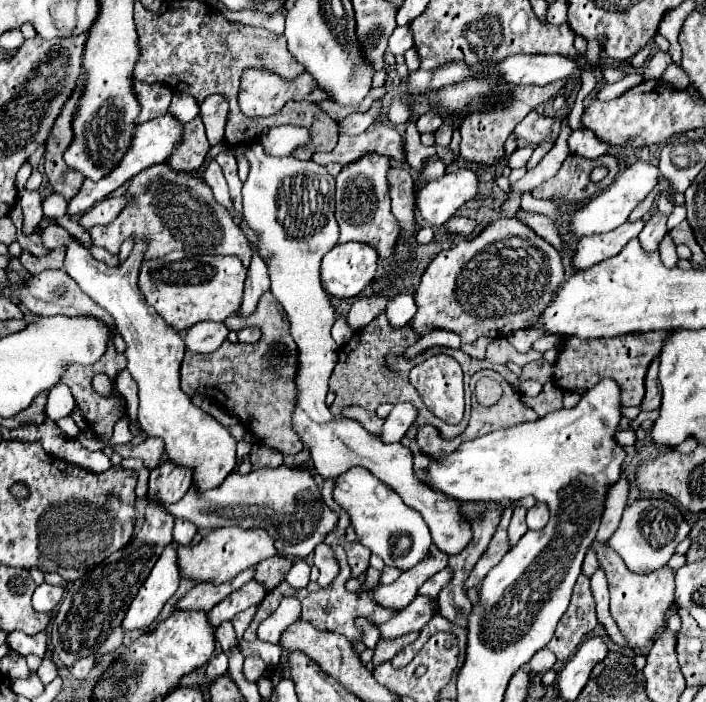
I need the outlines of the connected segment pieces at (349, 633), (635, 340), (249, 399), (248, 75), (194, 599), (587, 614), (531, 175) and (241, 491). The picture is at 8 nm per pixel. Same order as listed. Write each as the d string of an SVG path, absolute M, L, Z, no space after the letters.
M335 546L332 549L339 562L341 571L339 571L333 583L331 583L331 587L329 587L329 589L319 589L319 585L311 581L311 583L309 583L307 587L303 587L303 589L293 589L287 581L283 581L283 583L277 585L273 591L269 591L269 595L257 605L257 613L253 615L249 627L247 627L245 635L243 635L245 639L251 639L251 641L253 641L253 639L257 637L257 627L259 627L259 623L261 623L263 619L267 619L267 617L277 609L279 601L281 601L285 595L293 595L293 597L297 597L297 599L303 603L303 613L301 613L303 619L307 619L307 621L311 621L313 625L317 625L317 629L329 629L329 631L343 633L349 641L353 641L353 639L359 639L359 641L361 641L361 635L359 635L359 631L355 629L355 623L353 623L355 617L367 617L367 619L371 619L375 625L381 625L381 623L389 621L389 619L397 613L395 609L383 607L383 605L379 605L379 603L373 599L373 593L375 593L377 587L367 589L367 591L361 591L361 593L357 593L357 591L355 591L355 593L347 591L345 583L351 578L351 569L349 569L349 563L347 563L345 550L341 546Z
M647 331L647 333L627 333L617 337L599 337L599 339L579 339L565 337L561 345L559 359L555 363L555 385L565 391L583 393L585 389L597 385L601 379L609 377L621 385L621 401L625 407L639 407L645 393L645 373L647 365L659 357L661 343L665 339L663 331Z
M263 293L259 305L251 317L233 315L225 321L229 329L239 329L239 325L255 325L261 329L261 339L253 345L235 345L225 341L217 351L209 355L197 355L187 351L181 365L181 389L193 397L203 393L217 399L221 407L237 415L247 431L257 439L257 443L281 451L283 455L295 455L303 449L299 435L293 431L293 409L297 403L297 361L299 349L289 331L289 319L281 303L271 295Z
M245 69L241 75L241 89L239 89L239 107L249 117L267 117L281 111L287 101L321 101L327 99L325 91L313 83L309 73L301 73L295 79L287 81L285 77L269 71L269 69Z
M255 567L239 573L237 577L233 577L231 581L225 581L221 585L215 585L213 581L197 583L191 591L185 593L185 597L179 599L177 607L179 609L203 609L203 611L209 611L213 605L223 601L223 597L227 597L231 591L243 587L245 583L249 583L253 577L255 577Z
M579 575L569 607L557 625L555 637L547 643L547 649L555 653L557 661L567 661L577 645L597 627L595 601L589 589L589 577Z
M563 115L561 117L561 129L559 129L559 137L553 145L553 149L539 161L539 165L531 171L527 171L527 175L523 179L519 179L517 183L511 183L511 191L509 191L509 199L501 205L501 215L505 217L513 217L521 205L521 197L525 193L531 193L537 185L541 185L543 181L551 179L561 163L565 161L565 157L569 155L569 145L567 145L567 139L571 135L571 127L569 127L569 115Z
M279 465L277 469L257 469L249 475L229 473L225 481L209 491L197 491L195 485L177 501L161 505L175 519L185 519L199 529L217 529L227 525L271 529L277 553L285 557L309 557L315 545L335 527L337 515L323 503L321 491L307 471Z

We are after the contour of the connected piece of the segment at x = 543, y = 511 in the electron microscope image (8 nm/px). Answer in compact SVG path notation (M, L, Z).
M537 503L537 505L533 505L527 511L527 527L529 529L541 529L541 527L545 527L547 519L549 519L549 509L543 503Z

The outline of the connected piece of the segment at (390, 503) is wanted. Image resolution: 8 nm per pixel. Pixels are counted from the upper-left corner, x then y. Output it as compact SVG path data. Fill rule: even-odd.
M351 467L333 481L335 481L333 499L349 513L351 525L353 525L361 545L371 549L371 553L379 555L387 565L401 567L403 571L417 565L425 557L425 553L429 551L429 545L431 545L429 529L427 529L421 513L407 507L401 501L401 497L393 489L389 489L389 485L385 485L383 481L373 477L373 473L369 473L369 469L365 469L365 467ZM401 533L411 537L411 547L407 553L393 557L391 547L395 545L395 539Z

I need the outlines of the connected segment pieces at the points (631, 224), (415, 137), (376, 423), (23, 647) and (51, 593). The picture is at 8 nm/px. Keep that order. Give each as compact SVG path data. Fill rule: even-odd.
M645 219L625 221L623 225L619 225L617 229L609 231L609 233L583 237L577 245L573 265L577 269L589 269L589 267L597 265L599 261L605 261L605 259L617 255L629 239L633 239L641 233L643 227L645 227Z
M409 121L405 127L405 147L407 147L407 163L413 171L419 171L423 167L425 159L435 155L435 147L421 145L415 121Z
M345 409L343 415L349 417L349 419L359 421L359 423L361 423L369 433L373 433L373 435L379 435L381 429L383 429L383 419L379 419L379 417L373 415L371 411L365 411L365 409Z
M17 631L17 633L9 633L7 643L9 643L11 649L19 651L21 655L33 653L33 655L43 657L45 651L47 651L47 633L41 631L41 633L37 633L37 635L27 635L27 633Z
M39 585L33 593L33 609L37 611L53 611L63 599L63 587L59 585Z

